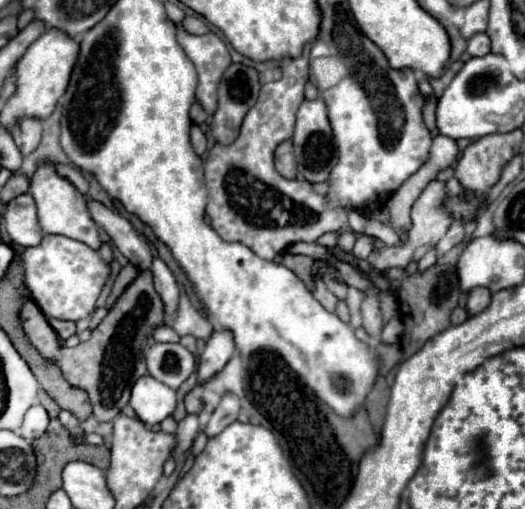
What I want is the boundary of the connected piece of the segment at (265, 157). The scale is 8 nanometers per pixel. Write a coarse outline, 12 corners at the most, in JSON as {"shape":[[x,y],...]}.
{"shape":[[306,46],[204,160],[222,240],[272,260],[350,230],[274,168],[310,78]]}

